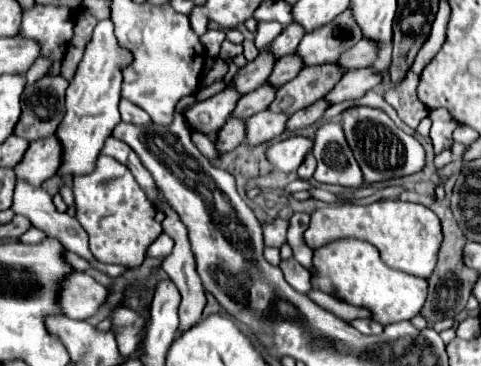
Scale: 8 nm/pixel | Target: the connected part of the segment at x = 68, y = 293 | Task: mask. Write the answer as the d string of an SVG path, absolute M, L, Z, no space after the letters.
M74 272L60 290L60 306L72 320L88 320L108 298L108 288L84 272Z

